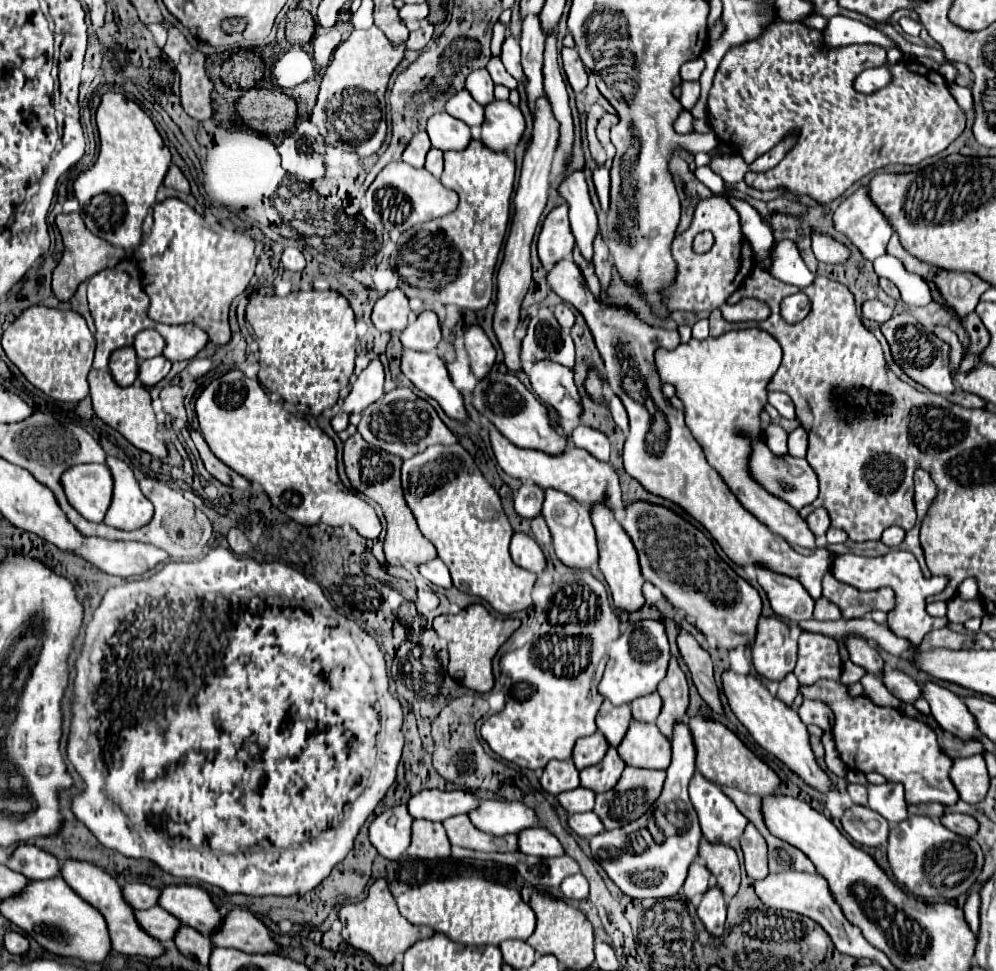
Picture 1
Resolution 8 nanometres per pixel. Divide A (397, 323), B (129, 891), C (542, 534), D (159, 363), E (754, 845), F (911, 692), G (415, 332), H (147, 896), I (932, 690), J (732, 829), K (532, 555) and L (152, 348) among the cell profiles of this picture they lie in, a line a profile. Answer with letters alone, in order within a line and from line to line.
A
B H
C
D
E
F
G
I
J
K
L

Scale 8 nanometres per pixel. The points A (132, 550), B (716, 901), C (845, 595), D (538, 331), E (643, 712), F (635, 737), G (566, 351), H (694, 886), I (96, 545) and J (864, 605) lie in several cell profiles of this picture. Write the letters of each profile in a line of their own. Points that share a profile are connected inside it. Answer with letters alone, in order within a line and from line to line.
A I
B
C J
D G
E
F
H

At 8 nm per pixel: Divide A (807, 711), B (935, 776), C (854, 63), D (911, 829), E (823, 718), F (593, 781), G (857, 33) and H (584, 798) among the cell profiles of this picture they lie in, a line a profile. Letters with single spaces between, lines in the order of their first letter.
A E
B
C
D
F
G
H

